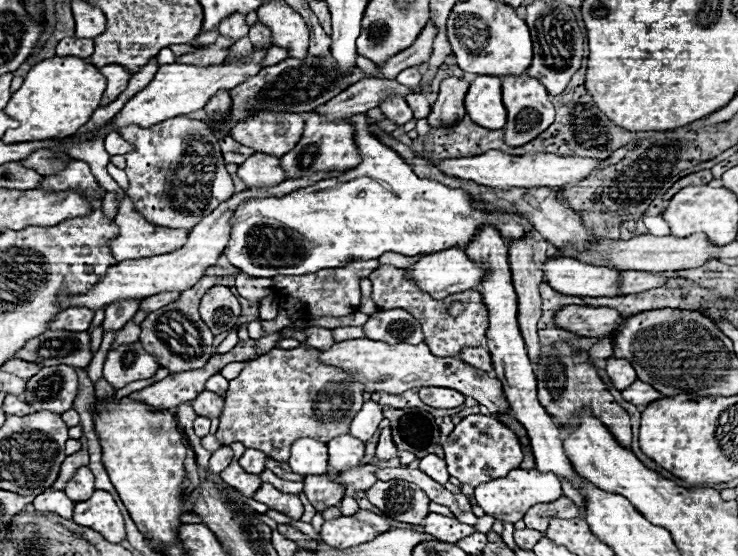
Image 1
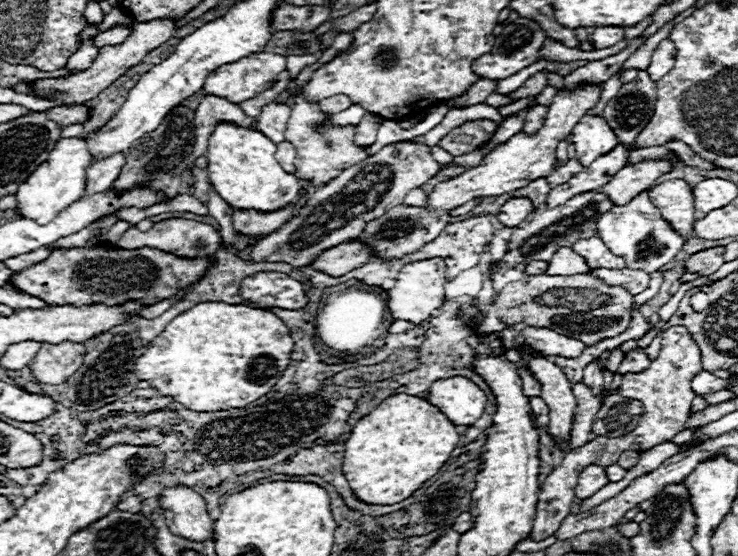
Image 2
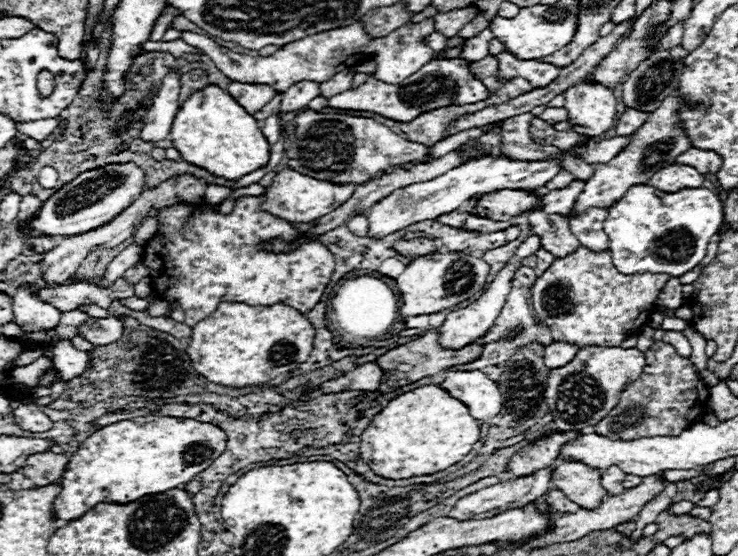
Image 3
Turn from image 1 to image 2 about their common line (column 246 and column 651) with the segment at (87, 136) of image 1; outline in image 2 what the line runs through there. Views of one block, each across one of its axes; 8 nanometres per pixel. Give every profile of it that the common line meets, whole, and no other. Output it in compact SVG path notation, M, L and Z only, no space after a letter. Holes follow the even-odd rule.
M664 38L658 48L654 50L652 54L652 60L650 60L650 66L646 68L646 72L650 74L650 78L656 82L660 80L662 76L666 76L672 66L674 66L674 56L676 56L676 46L674 42L670 42L670 38Z

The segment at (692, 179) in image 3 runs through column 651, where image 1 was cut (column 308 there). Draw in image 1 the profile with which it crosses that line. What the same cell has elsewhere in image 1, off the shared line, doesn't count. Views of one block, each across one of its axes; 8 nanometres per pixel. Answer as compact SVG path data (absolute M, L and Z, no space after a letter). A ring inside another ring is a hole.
M324 172L324 174L314 174L310 178L298 178L298 180L284 180L278 186L270 186L270 188L252 188L252 190L244 190L240 194L234 194L228 202L222 202L212 214L208 214L198 226L194 226L188 234L188 242L170 254L158 254L158 256L148 256L148 258L138 258L138 260L124 260L118 266L108 268L108 272L104 274L104 278L100 278L100 282L96 282L96 286L92 286L92 290L84 292L84 294L60 294L60 308L76 308L76 306L88 306L92 312L100 310L100 308L108 308L110 304L118 302L118 300L142 300L160 292L182 292L192 288L206 272L206 268L216 264L216 258L220 256L220 252L226 248L228 240L230 240L230 216L234 212L234 208L238 204L242 204L248 198L266 198L266 196L284 196L292 190L300 190L304 186L312 186L318 180L324 178L334 178L340 176L338 172Z

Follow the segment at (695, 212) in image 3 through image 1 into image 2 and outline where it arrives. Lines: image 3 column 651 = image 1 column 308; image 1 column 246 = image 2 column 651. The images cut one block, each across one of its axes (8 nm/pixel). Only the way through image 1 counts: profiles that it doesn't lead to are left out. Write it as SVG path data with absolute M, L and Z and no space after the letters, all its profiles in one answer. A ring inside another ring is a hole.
M642 192L634 196L628 204L614 206L606 214L602 214L596 230L598 230L598 236L606 242L606 246L614 254L626 258L626 268L638 268L648 274L658 272L686 244L686 240L678 232L674 232L674 228L662 218L658 208L648 198L648 192Z

